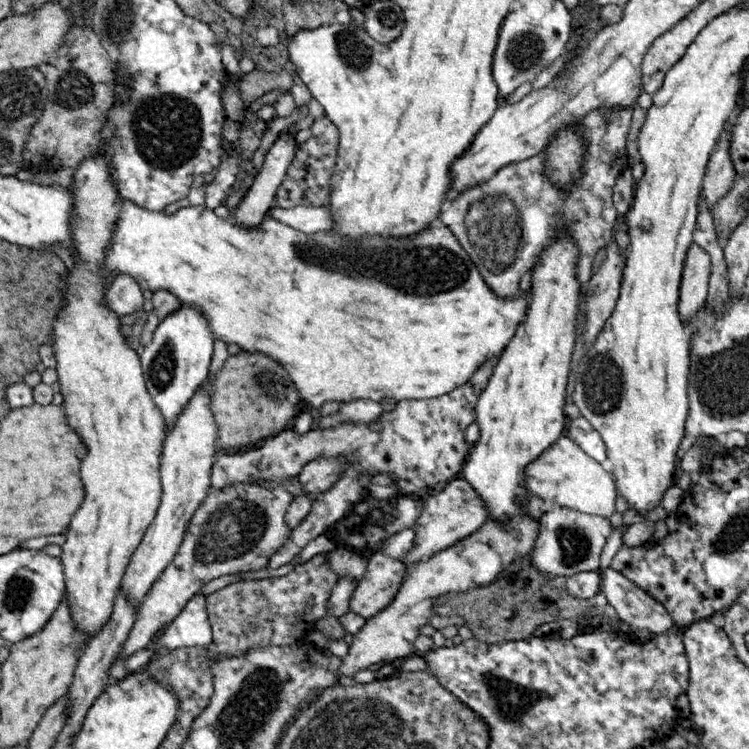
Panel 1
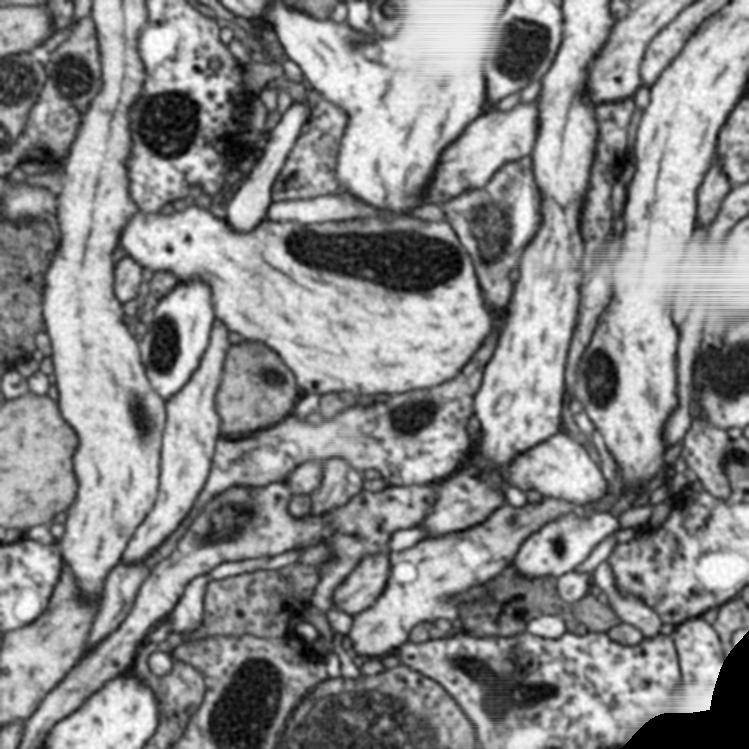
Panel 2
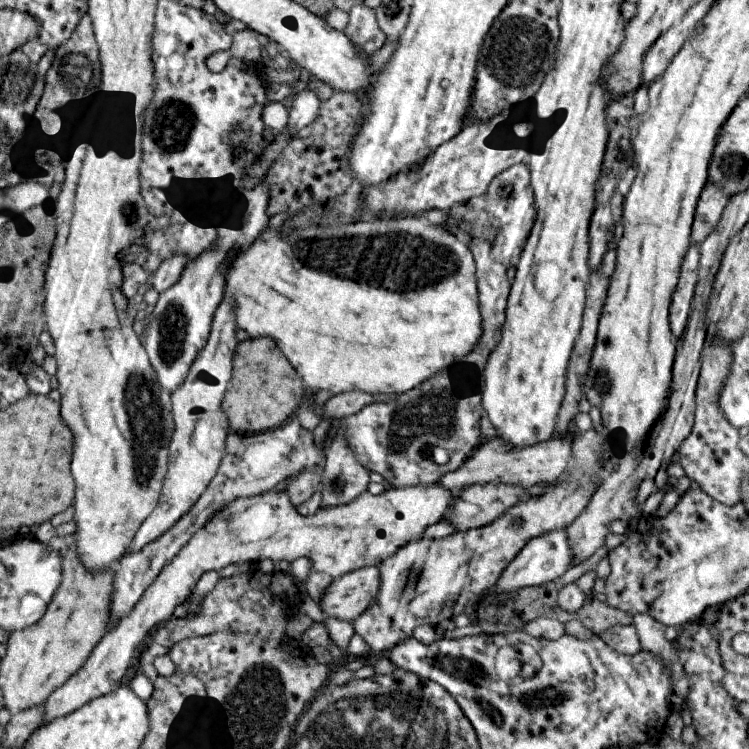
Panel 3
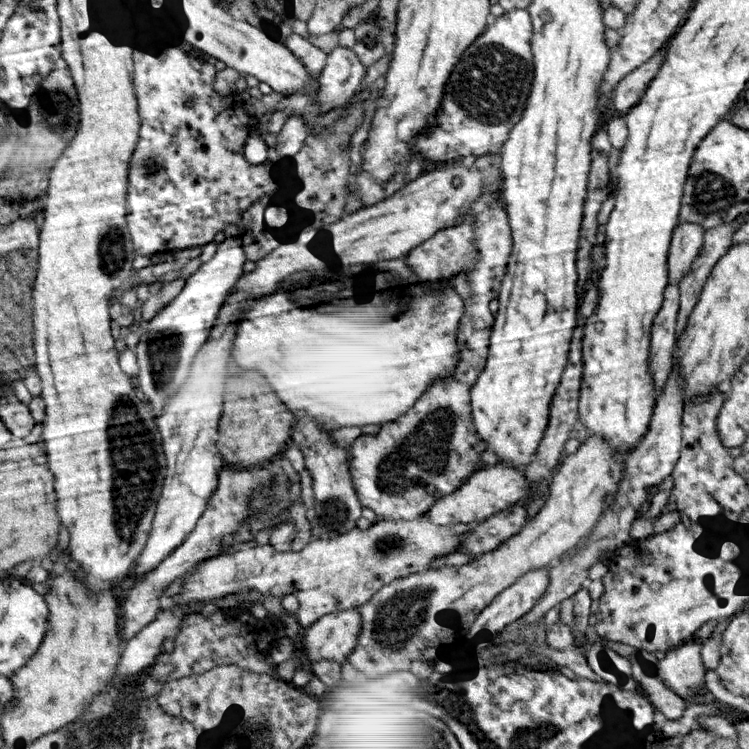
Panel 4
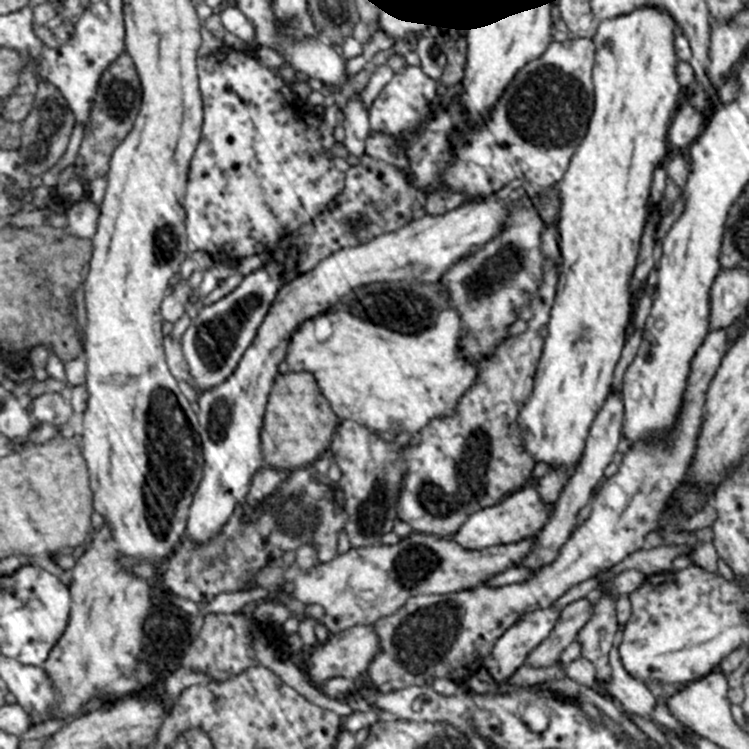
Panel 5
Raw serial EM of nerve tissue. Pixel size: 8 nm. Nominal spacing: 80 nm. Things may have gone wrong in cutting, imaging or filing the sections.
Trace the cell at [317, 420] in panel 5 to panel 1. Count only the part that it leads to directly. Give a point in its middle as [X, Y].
[251, 396]

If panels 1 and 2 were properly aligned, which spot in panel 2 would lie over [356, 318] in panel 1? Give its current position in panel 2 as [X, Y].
[351, 310]

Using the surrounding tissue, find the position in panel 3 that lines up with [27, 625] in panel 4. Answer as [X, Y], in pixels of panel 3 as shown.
[37, 583]

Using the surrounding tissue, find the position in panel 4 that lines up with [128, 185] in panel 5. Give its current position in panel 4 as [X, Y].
[75, 192]

